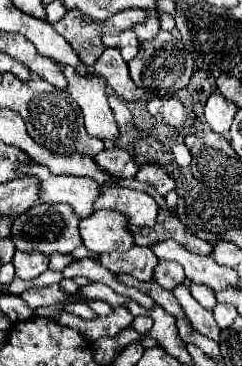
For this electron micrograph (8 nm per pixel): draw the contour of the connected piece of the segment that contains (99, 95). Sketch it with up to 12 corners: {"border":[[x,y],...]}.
{"border":[[69,66],[67,92],[83,110],[87,132],[115,146],[119,128],[103,78]]}

